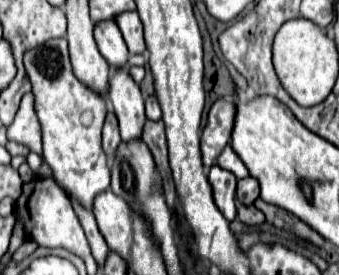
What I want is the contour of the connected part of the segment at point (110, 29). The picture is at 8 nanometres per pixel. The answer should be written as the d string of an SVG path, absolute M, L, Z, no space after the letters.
M100 20L94 26L94 38L100 54L112 64L112 68L122 68L128 64L128 48L114 20Z

